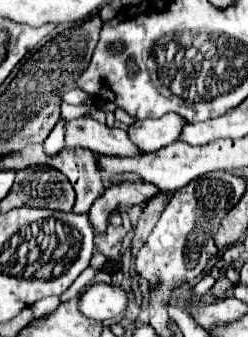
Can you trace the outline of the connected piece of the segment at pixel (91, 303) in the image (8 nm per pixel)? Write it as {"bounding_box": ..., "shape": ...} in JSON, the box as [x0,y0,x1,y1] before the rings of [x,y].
{"bounding_box":[79,283,127,321],"shape":[[[95,283],[81,295],[79,309],[97,321],[115,321],[127,309],[127,291],[121,285]]]}

